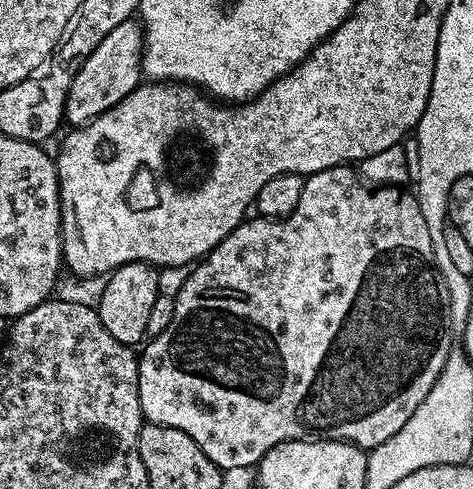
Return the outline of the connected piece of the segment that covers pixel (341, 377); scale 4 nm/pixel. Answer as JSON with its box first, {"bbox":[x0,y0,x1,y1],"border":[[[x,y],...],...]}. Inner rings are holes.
{"bbox":[138,164,453,472],"border":[[[344,164],[342,166],[334,166],[333,168],[325,168],[316,174],[306,175],[303,179],[303,187],[301,188],[301,200],[297,200],[297,208],[289,217],[272,220],[270,218],[255,216],[250,220],[240,222],[238,228],[226,234],[206,254],[202,261],[192,269],[196,270],[184,280],[179,294],[176,293],[174,295],[175,307],[173,308],[173,320],[169,320],[169,328],[165,328],[165,332],[154,335],[142,347],[142,350],[144,349],[143,354],[141,350],[141,353],[138,355],[139,399],[141,400],[141,412],[143,413],[144,419],[153,424],[177,428],[181,432],[185,432],[185,436],[193,436],[193,440],[197,440],[197,448],[201,448],[201,452],[205,452],[205,456],[209,456],[209,460],[213,460],[213,464],[224,472],[243,470],[246,466],[254,467],[263,459],[265,452],[269,452],[269,448],[273,448],[282,442],[292,442],[293,440],[301,440],[302,438],[308,440],[328,438],[334,442],[352,442],[354,446],[360,446],[364,452],[370,452],[375,446],[383,444],[385,440],[389,440],[391,436],[400,432],[405,422],[413,416],[413,412],[416,412],[417,408],[422,404],[422,401],[425,400],[425,396],[428,396],[429,390],[433,388],[438,377],[441,376],[442,369],[445,368],[446,358],[449,356],[453,347],[453,341],[451,341],[451,331],[453,330],[449,325],[449,319],[451,317],[450,293],[446,290],[445,280],[438,270],[437,264],[434,262],[433,245],[429,238],[428,221],[428,218],[421,216],[419,201],[410,189],[397,186],[376,186],[372,188],[370,185],[364,183],[362,177],[350,165]]]}

